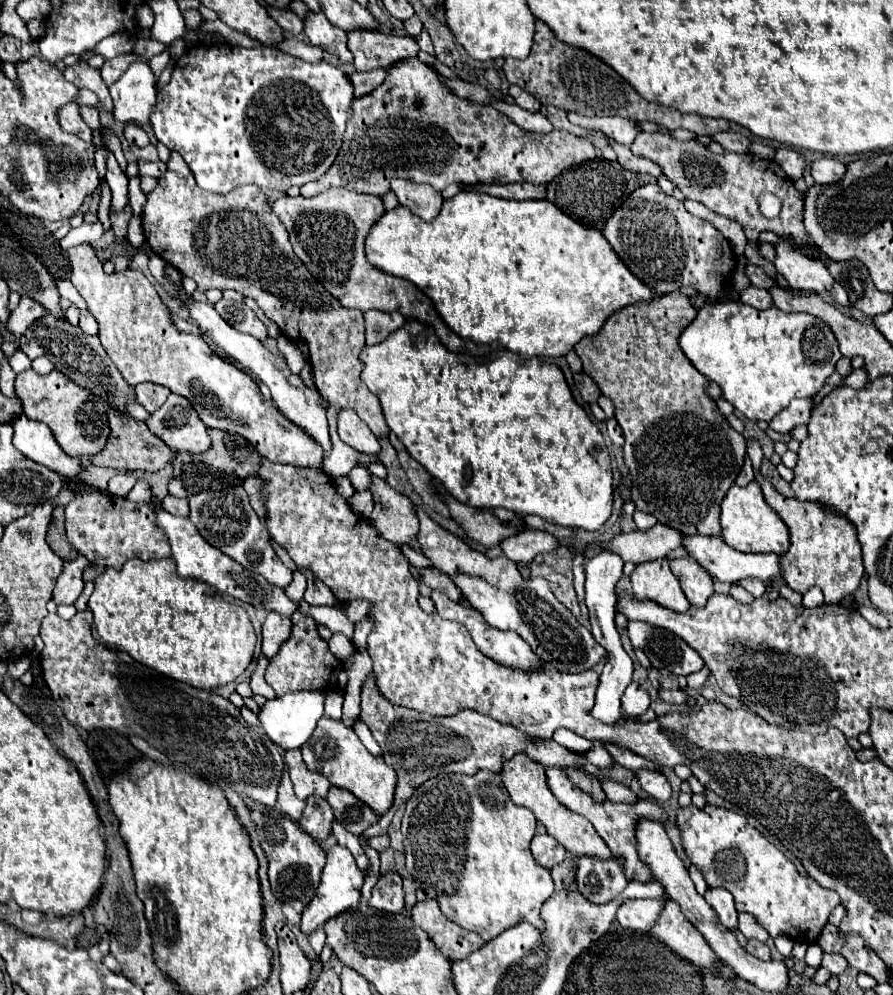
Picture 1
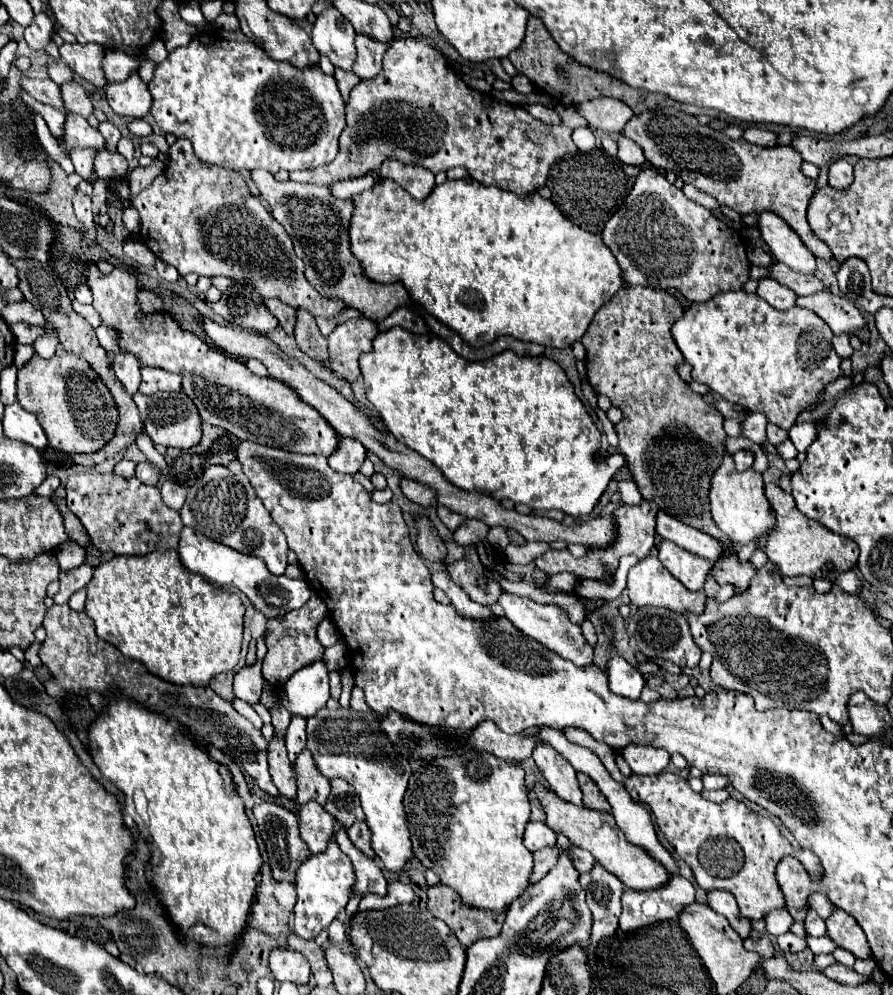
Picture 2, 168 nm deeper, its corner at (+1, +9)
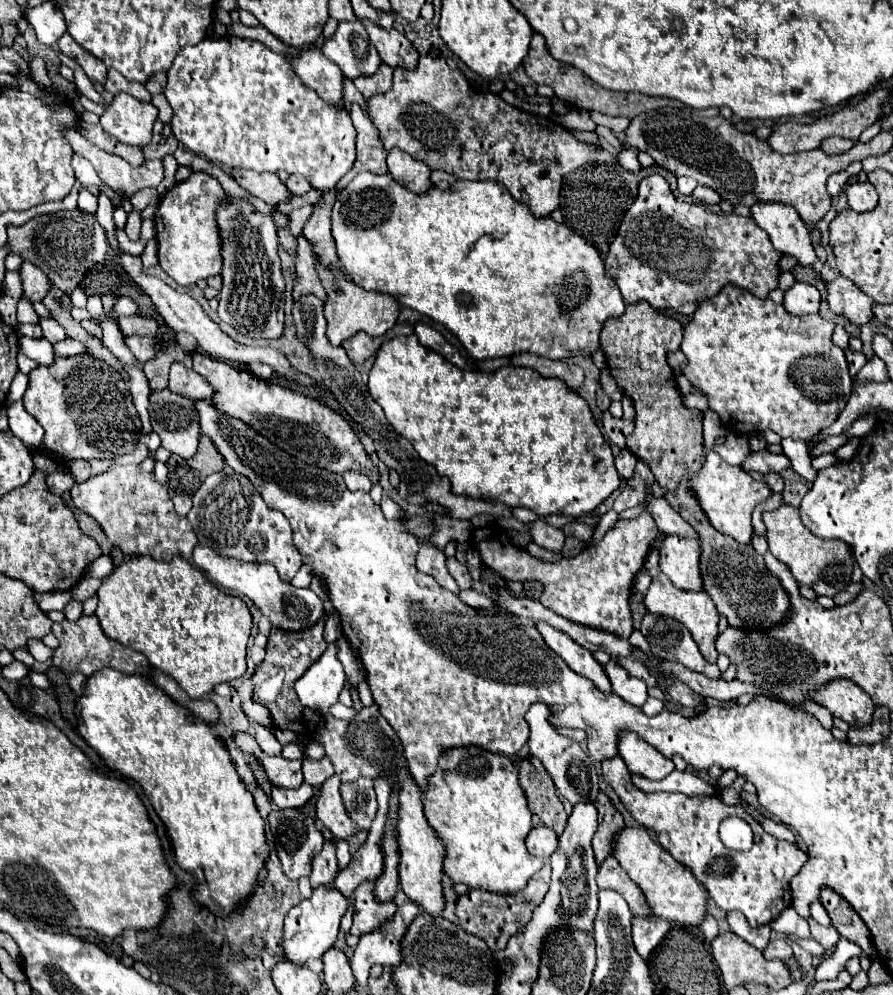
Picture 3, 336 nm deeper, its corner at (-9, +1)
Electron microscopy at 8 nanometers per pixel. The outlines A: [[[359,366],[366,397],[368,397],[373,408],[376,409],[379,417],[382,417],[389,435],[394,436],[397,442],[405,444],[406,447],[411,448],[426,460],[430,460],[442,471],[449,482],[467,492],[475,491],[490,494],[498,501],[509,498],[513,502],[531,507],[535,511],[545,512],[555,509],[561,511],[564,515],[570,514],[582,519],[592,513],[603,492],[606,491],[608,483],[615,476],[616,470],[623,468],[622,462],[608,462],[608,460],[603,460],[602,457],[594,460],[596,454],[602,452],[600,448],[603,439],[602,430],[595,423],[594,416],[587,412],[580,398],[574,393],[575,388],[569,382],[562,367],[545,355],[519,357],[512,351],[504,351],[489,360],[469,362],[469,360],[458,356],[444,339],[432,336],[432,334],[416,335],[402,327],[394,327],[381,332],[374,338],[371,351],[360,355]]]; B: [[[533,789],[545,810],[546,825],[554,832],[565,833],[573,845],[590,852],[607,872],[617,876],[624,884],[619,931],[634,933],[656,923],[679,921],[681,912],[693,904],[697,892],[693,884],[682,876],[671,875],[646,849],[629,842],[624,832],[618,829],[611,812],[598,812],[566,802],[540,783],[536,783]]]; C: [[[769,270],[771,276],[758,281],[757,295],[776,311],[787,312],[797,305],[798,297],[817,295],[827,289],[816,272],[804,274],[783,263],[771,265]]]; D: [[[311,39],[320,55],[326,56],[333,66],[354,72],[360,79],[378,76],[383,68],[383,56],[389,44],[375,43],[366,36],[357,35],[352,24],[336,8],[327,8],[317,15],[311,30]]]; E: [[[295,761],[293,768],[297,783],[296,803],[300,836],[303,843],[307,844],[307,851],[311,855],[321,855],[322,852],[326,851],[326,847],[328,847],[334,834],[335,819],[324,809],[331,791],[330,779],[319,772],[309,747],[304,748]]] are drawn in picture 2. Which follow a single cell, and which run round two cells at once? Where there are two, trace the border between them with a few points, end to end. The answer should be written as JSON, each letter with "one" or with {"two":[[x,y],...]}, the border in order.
{"A":"one","B":{"two":[[671,875],[663,886],[652,890],[625,889]]},"C":{"two":[[770,276],[789,287],[798,296]]},"D":{"two":[[357,35],[354,38],[356,57],[351,65],[351,70]]},"E":{"two":[[297,805],[315,800],[323,807]]}}

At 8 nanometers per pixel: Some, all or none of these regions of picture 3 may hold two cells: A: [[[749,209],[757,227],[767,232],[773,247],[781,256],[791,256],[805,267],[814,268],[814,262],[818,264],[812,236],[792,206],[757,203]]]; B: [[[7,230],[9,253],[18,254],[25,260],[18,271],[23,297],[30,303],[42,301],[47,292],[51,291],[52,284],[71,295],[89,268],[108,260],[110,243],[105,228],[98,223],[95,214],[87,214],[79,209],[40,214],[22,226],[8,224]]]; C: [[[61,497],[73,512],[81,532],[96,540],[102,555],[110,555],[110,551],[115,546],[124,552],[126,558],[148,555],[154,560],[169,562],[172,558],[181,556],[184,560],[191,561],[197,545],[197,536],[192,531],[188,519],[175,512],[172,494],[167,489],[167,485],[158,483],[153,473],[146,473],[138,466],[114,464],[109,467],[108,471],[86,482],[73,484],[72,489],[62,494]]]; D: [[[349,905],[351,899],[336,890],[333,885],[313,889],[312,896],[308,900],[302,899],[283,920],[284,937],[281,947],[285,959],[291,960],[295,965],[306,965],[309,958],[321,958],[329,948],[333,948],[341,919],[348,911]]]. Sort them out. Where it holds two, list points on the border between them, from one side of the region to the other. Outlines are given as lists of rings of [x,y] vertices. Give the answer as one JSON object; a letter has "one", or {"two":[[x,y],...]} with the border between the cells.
{"A":"one","B":{"two":[[25,261],[27,260],[35,264],[52,283]]},"C":{"two":[[69,491],[72,502],[98,524],[113,546]]},"D":"one"}

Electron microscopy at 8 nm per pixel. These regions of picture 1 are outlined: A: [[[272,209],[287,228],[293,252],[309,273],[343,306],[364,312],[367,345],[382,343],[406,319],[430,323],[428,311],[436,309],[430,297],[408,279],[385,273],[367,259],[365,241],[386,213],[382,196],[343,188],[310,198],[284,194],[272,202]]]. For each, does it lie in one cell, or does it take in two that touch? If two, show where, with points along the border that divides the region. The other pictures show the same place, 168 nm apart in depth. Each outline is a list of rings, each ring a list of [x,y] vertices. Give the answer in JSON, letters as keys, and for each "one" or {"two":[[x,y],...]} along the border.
{"A":{"two":[[363,311],[369,309],[385,312],[398,311],[406,318]]}}

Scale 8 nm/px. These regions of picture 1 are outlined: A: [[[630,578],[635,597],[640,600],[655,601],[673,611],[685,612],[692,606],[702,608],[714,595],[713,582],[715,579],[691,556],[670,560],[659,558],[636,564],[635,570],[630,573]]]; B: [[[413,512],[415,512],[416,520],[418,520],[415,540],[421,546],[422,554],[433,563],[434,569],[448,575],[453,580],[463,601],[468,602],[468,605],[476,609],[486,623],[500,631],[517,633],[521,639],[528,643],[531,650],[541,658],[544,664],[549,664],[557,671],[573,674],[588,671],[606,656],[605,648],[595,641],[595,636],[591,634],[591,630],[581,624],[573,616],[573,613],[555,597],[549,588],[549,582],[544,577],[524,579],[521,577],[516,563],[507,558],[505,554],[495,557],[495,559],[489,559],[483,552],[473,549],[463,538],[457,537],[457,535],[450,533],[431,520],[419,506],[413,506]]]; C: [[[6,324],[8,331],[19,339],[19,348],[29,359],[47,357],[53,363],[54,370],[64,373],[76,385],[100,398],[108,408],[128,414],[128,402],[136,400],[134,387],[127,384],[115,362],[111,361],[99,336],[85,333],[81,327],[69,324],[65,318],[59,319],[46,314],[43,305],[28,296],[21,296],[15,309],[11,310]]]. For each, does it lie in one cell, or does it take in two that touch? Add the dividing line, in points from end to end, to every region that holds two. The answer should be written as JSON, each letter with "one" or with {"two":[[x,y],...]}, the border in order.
{"A":{"two":[[670,560],[668,562],[670,569],[691,606]]},"B":"one","C":{"two":[[45,314],[39,316],[18,338]]}}

